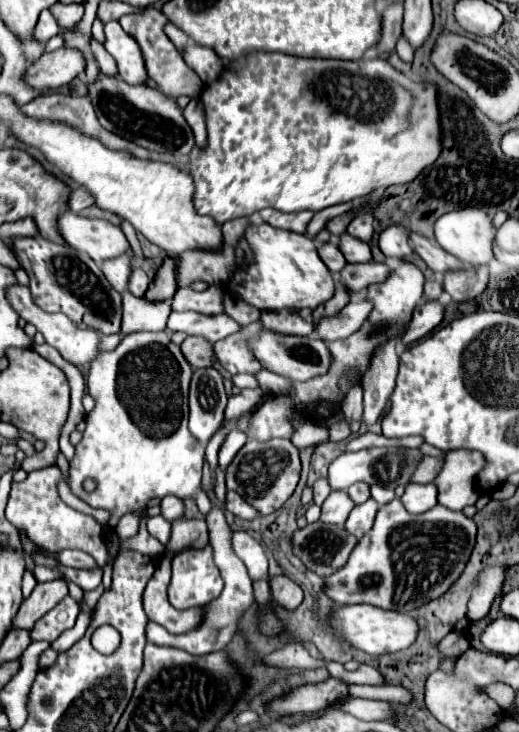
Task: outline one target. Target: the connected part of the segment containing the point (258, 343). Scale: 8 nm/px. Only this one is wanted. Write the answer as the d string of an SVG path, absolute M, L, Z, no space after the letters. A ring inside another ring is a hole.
M260 328L260 332L248 340L248 348L266 370L290 380L302 380L302 382L310 380L314 376L326 374L330 366L330 352L326 348L326 342L312 340L308 336L290 336L290 334L272 332L268 328Z

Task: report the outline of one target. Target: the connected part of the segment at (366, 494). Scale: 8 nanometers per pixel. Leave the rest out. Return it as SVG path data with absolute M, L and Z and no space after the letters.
M354 484L348 488L348 496L352 498L354 504L364 504L370 498L370 488L368 484Z

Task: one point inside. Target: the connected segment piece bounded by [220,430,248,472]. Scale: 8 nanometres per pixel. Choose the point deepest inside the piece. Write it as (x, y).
(235, 440)

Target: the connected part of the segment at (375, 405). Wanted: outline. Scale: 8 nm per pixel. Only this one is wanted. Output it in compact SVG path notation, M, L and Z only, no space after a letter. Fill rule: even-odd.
M396 342L384 344L384 348L380 348L380 354L372 360L368 374L364 374L362 378L362 386L364 386L362 422L366 426L372 426L382 418L386 404L394 392L396 374L398 374L398 354L396 352L398 352Z

